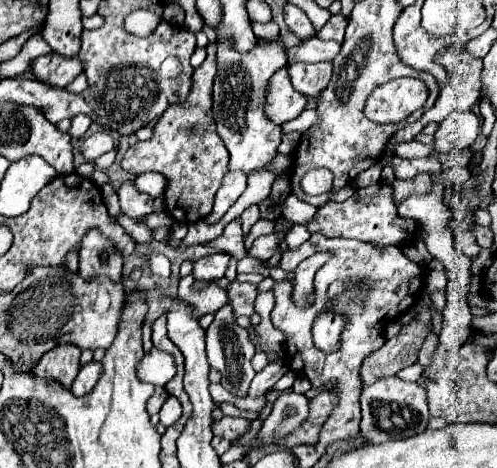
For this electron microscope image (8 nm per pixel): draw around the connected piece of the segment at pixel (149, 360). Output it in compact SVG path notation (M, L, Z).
M151 348L137 364L137 378L153 386L165 386L175 376L175 360L171 354Z

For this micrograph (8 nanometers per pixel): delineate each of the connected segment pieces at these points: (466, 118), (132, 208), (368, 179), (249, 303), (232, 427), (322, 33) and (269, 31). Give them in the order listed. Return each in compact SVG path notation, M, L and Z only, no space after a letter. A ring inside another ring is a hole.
M453 112L439 124L435 132L435 152L451 152L469 148L479 134L481 120L475 112Z
M125 182L121 186L121 190L119 190L119 204L121 204L121 210L129 218L137 218L137 220L141 220L143 216L149 216L149 214L155 212L153 198L149 194L137 192L133 182Z
M371 166L371 168L367 168L365 172L361 172L359 176L357 176L357 186L369 186L369 184L377 184L377 182L381 182L381 170L383 170L383 166Z
M233 280L225 290L227 290L229 304L233 306L235 314L239 314L239 316L251 316L253 314L253 302L257 298L257 286L255 284Z
M223 416L221 420L213 420L211 430L215 436L229 438L231 442L237 440L245 430L249 430L251 422L245 418L233 418L233 416Z
M335 14L329 18L329 22L319 30L319 38L321 40L335 40L335 42L343 42L345 38L345 26L347 26L347 20L341 16L341 14Z
M274 21L262 24L257 22L251 22L253 33L257 38L263 38L266 40L279 40L280 33L278 25Z

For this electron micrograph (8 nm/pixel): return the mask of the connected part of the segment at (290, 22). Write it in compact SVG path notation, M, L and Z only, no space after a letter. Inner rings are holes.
M285 4L285 8L283 8L283 14L285 14L285 22L287 22L287 26L289 26L289 30L297 36L297 38L311 38L313 34L315 34L315 30L313 30L313 24L309 22L309 18L307 18L307 14L299 8L299 6L295 6L295 4Z

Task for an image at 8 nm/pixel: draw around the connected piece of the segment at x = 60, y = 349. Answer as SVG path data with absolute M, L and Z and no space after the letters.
M57 346L57 350L51 350L41 358L33 374L45 380L59 382L65 388L71 388L81 366L79 356L81 350L77 350L77 346Z

